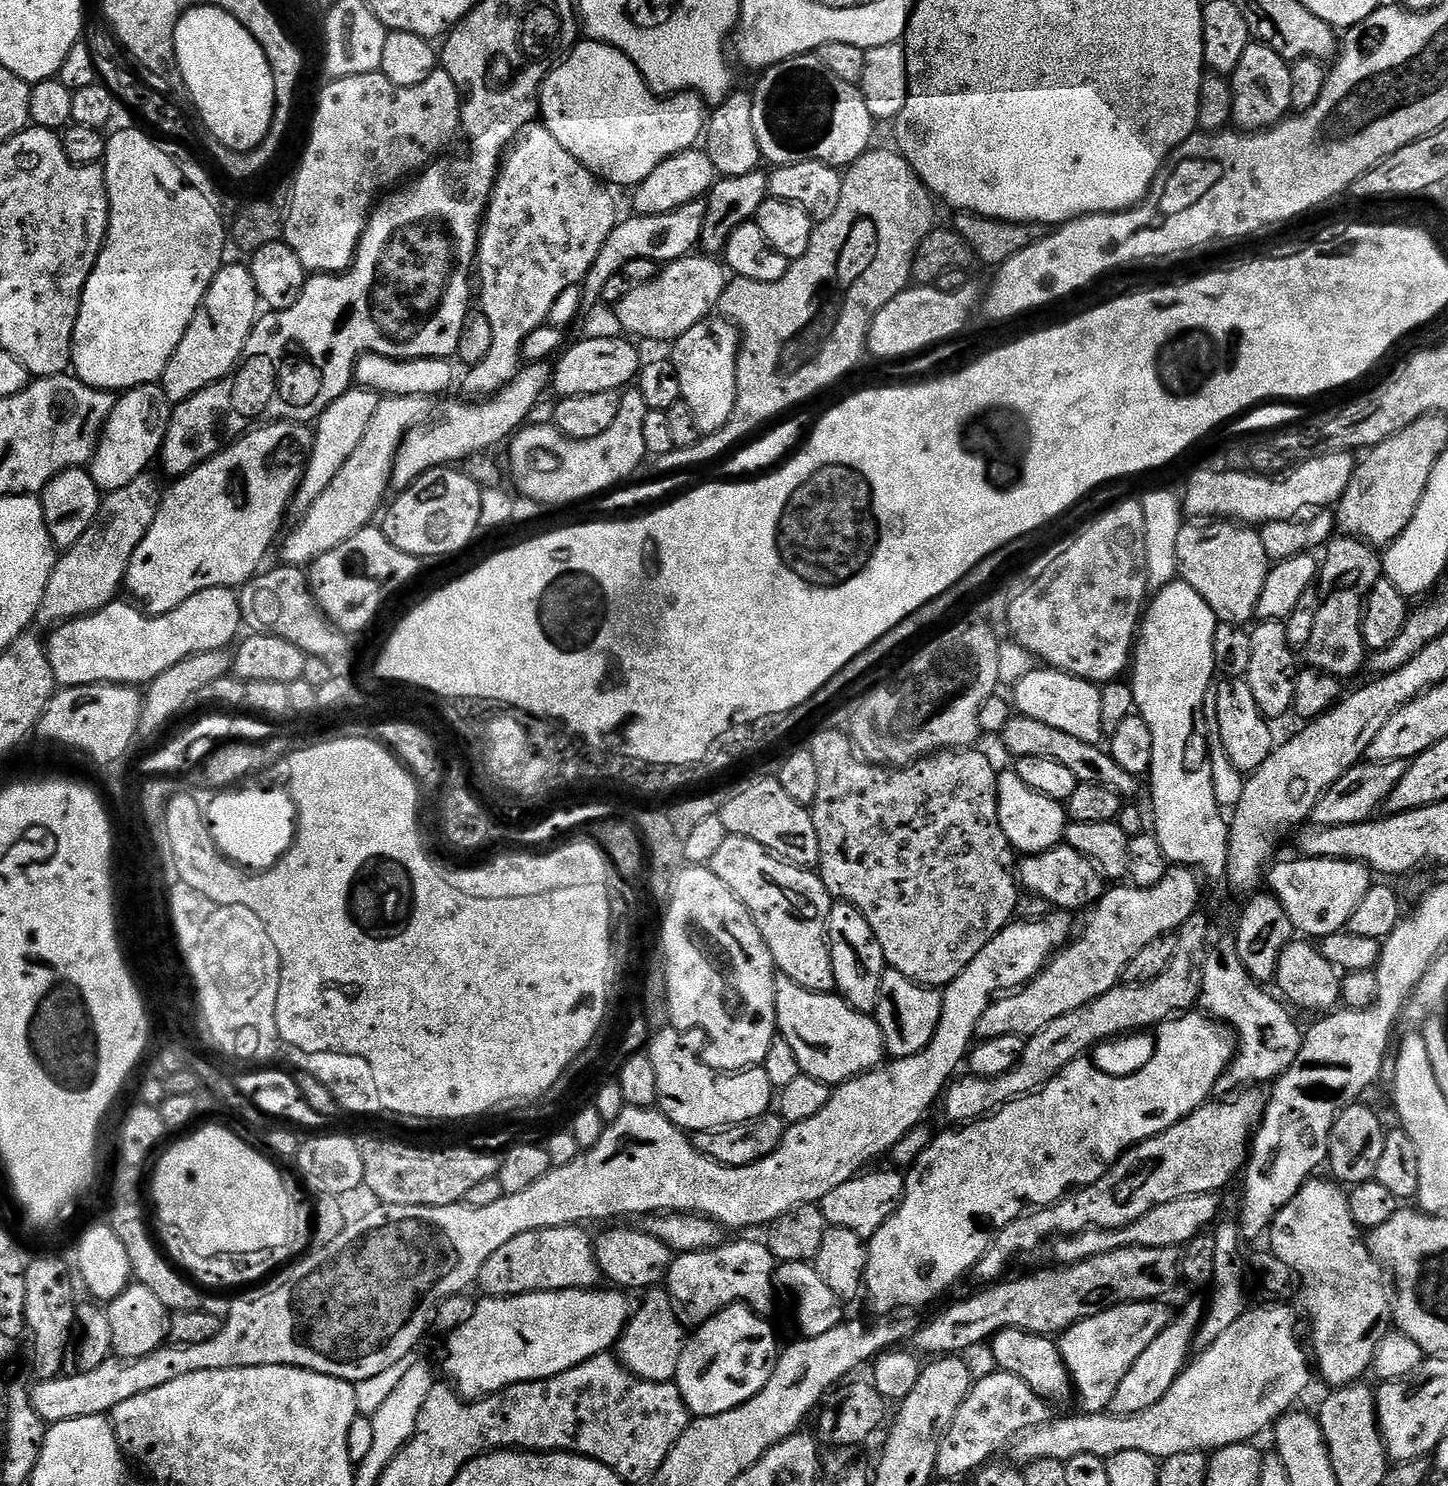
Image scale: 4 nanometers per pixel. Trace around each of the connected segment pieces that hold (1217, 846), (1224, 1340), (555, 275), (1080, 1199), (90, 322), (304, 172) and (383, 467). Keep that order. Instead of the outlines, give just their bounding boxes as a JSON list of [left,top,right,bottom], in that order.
[[1130,578,1230,877],[1015,1302,1310,1462],[463,122,618,398],[975,1086,1266,1282],[72,128,226,390],[283,70,461,274],[284,396,430,566]]

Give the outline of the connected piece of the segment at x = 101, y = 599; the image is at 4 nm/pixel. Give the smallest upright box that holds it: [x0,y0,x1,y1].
[35,474,162,625]

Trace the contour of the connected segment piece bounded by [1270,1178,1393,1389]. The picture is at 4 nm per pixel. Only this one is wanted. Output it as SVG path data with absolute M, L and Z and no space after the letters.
M1320 1179L1309 1180L1272 1219L1270 1251L1296 1274L1302 1296L1304 1292L1304 1308L1312 1319L1315 1367L1317 1364L1321 1378L1332 1384L1328 1386L1337 1389L1369 1375L1374 1350L1393 1323L1393 1301L1385 1269L1350 1218L1348 1192L1331 1179Z

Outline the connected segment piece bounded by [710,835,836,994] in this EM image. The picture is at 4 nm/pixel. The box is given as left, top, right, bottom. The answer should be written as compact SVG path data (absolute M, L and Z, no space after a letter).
M730 835L715 852L710 867L714 874L718 874L718 878L722 878L722 882L726 882L726 886L730 886L730 890L743 902L746 910L750 910L779 975L798 982L798 986L811 992L835 993L834 966L828 949L828 915L834 897L826 890L819 875L807 868L799 868L796 864L777 856L775 852L768 851L758 842L750 842L750 838Z

